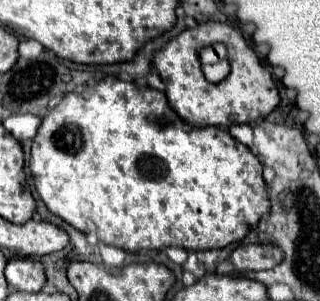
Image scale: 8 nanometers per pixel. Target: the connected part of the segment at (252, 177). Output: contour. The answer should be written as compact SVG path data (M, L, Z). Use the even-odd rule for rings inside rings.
M106 77L98 81L94 87L88 87L84 95L80 93L64 95L64 99L44 115L36 137L32 139L32 157L30 157L28 167L34 179L34 187L40 199L44 201L44 205L50 209L50 213L54 213L56 217L60 217L62 221L66 221L68 225L72 225L74 229L82 233L96 233L98 241L126 249L126 251L164 249L164 247L182 247L182 249L192 249L192 251L222 249L230 243L244 239L248 231L252 231L258 225L260 217L266 215L266 211L270 211L266 183L262 179L262 163L248 147L238 143L224 127L204 127L204 129L190 127L188 123L178 119L178 115L170 109L162 91L152 89L152 87L138 87L136 83L122 81L118 77Z

